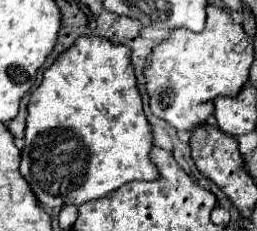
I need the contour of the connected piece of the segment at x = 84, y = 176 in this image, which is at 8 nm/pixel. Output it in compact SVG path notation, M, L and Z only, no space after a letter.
M79 37L77 43L67 49L67 53L59 55L57 61L45 71L43 83L33 91L19 171L41 205L49 209L61 209L63 205L79 207L87 201L105 197L125 183L137 179L159 179L159 171L149 157L153 147L153 131L143 111L129 53L131 51L125 45L113 45L101 37Z

